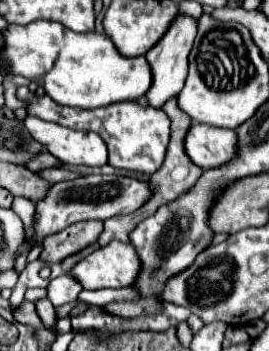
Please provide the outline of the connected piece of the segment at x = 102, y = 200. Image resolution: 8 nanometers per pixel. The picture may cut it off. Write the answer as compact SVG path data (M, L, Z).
M82 176L68 182L56 182L50 186L42 202L34 202L34 208L36 208L34 224L32 224L34 234L30 238L24 238L16 256L32 250L46 236L56 234L68 228L70 224L76 224L82 220L106 220L118 214L130 214L138 210L148 198L150 198L150 184L140 182L136 178L126 178L126 176Z

